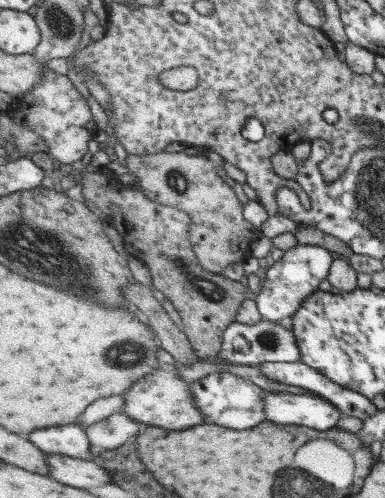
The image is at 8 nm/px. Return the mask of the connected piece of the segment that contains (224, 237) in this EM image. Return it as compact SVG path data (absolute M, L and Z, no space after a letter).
M164 151L145 155L128 154L127 168L139 180L141 190L151 200L159 204L175 206L190 217L192 248L208 273L220 274L219 270L225 270L229 264L243 260L245 254L249 252L249 244L260 236L259 228L244 217L244 204L239 202L235 190L217 174L219 167L213 166L213 162L206 156L200 154L187 156L185 152Z

